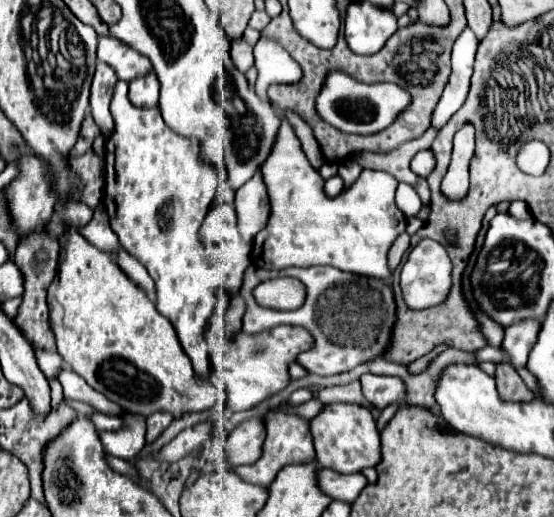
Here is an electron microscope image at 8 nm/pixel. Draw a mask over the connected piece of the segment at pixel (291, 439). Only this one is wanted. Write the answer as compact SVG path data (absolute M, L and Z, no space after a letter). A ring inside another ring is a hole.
M268 413L266 415L266 441L264 441L264 447L262 447L262 457L252 465L242 465L242 467L236 467L234 471L246 483L268 487L274 481L274 477L278 475L278 471L284 469L286 465L310 463L314 459L316 459L316 453L314 453L314 445L312 445L312 435L308 431L308 423L302 417L296 417L296 415Z

